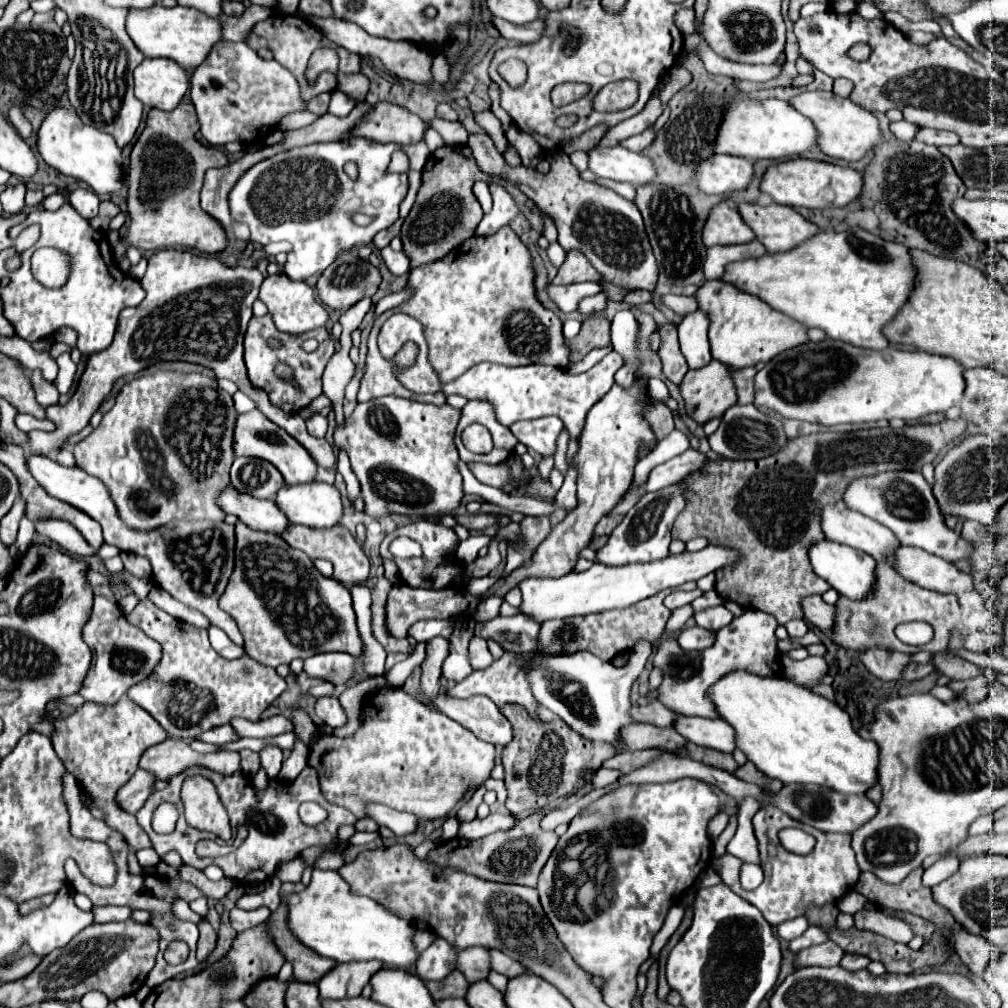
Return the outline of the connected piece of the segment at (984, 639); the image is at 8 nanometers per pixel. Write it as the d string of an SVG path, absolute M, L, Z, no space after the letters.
M971 632L965 640L965 648L971 652L989 652L995 644L1001 642L999 634L989 634L989 632Z

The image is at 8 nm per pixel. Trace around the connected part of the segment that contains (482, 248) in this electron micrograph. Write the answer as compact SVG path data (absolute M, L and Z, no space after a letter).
M509 226L499 228L491 236L473 236L469 240L465 240L461 246L457 246L453 252L449 252L449 256L445 256L433 264L425 264L421 268L411 270L407 284L415 288L415 296L409 302L381 314L369 334L367 372L361 380L357 402L367 402L375 396L393 394L393 396L427 402L427 404L437 404L437 406L445 404L445 396L437 396L437 392L417 396L417 394L401 388L401 384L397 384L397 380L393 376L393 366L387 360L381 360L381 354L377 352L377 334L379 334L383 322L387 318L391 318L391 314L397 314L397 312L403 312L421 322L423 334L425 334L425 340L429 346L429 362L443 384L447 384L451 378L461 376L465 370L469 370L477 362L497 362L497 364L505 364L505 366L549 364L555 368L565 368L569 364L569 348L565 348L565 342L563 342L561 320L551 310L543 308L537 302L535 288L533 288L533 268L531 268L529 250L523 246L519 236Z

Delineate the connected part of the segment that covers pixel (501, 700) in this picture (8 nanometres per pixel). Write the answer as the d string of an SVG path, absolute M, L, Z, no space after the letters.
M503 654L503 656L501 656L499 660L495 660L487 670L473 672L473 674L469 674L465 680L461 680L459 684L455 684L453 688L447 689L448 681L441 676L439 693L445 693L447 696L451 696L451 698L469 698L469 696L473 696L473 694L485 694L485 696L489 696L497 706L507 704L507 702L523 704L533 718L539 718L539 716L537 716L537 710L535 710L535 708L537 708L537 702L533 700L533 694L529 692L529 684L525 684L525 672L521 672L521 664L517 664L517 660L513 660L513 656L509 656L509 654Z

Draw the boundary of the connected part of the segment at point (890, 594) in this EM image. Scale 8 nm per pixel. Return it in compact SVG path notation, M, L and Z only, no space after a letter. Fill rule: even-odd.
M879 562L875 568L875 584L867 598L849 600L847 596L839 596L835 604L835 620L833 620L833 628L829 630L829 638L847 650L865 650L865 648L871 648L873 644L879 644L883 648L907 652L907 654L915 654L921 650L937 652L947 648L949 634L951 634L951 620L955 622L957 608L959 608L957 596L915 586L913 582L897 576L897 572L891 566ZM913 620L921 620L933 626L935 636L931 642L923 646L909 646L897 640L895 626L901 622L913 622Z

